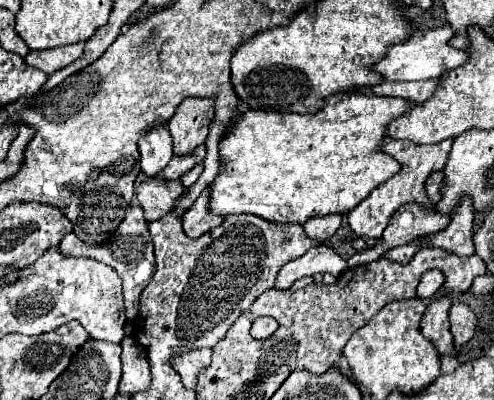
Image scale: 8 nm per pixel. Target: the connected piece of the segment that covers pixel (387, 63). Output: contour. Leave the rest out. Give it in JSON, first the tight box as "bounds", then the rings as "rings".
{"bounds":[375,24,469,82],"rings":[[[449,24],[441,26],[441,28],[433,28],[433,30],[415,30],[413,36],[403,42],[403,44],[395,44],[387,50],[387,56],[375,64],[375,70],[379,74],[385,76],[385,80],[391,82],[407,82],[407,80],[427,80],[427,78],[439,78],[445,72],[459,68],[461,64],[465,64],[465,60],[469,60],[469,54],[465,50],[457,50],[449,44],[449,40],[453,38],[453,28],[449,28]]]}

